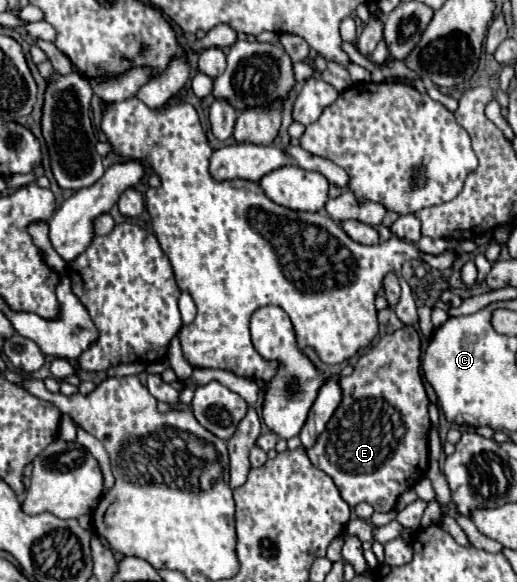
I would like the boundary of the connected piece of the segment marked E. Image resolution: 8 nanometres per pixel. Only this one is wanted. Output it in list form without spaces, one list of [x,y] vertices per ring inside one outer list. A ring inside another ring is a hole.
[[[404,326],[382,336],[378,344],[360,356],[350,376],[338,378],[338,386],[342,390],[342,402],[306,454],[316,468],[334,480],[342,500],[350,508],[368,502],[376,512],[390,512],[396,508],[400,494],[418,484],[428,470],[428,432],[432,424],[428,418],[428,396],[420,378],[420,334]]]

